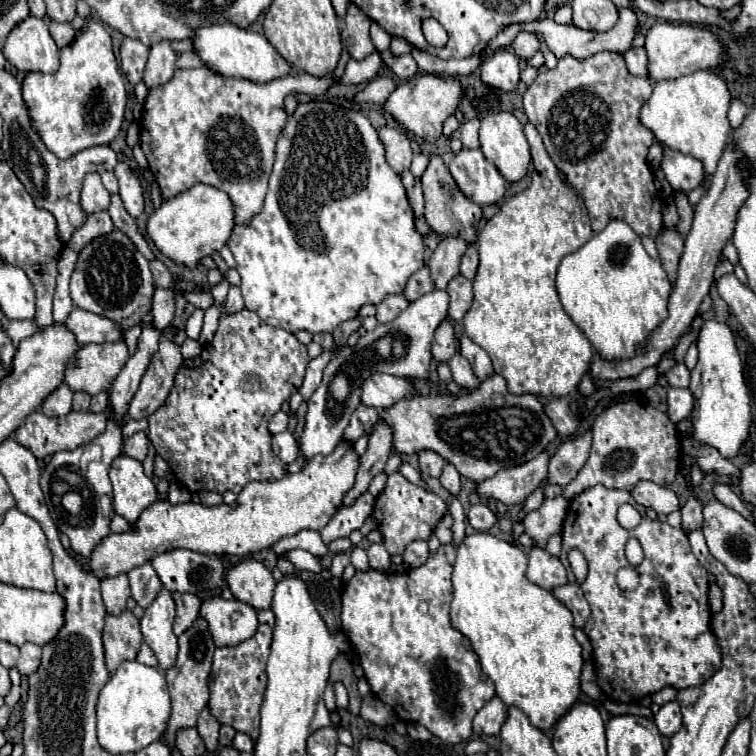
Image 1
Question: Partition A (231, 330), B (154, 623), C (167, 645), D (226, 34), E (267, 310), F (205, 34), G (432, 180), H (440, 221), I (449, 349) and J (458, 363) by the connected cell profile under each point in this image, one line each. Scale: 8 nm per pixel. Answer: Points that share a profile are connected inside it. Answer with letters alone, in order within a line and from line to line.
A
B C
D F
E
G H
I
J

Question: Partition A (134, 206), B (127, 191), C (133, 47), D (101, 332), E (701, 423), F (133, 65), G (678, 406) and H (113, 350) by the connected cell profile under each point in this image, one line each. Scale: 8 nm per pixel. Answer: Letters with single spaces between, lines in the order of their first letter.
A B
C F
D
E
G
H

